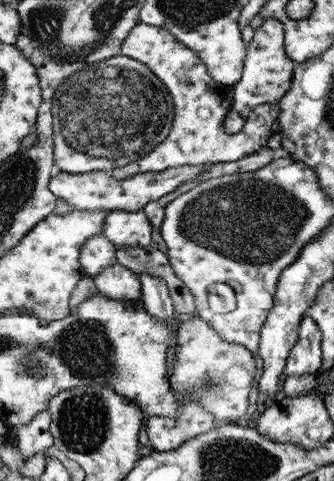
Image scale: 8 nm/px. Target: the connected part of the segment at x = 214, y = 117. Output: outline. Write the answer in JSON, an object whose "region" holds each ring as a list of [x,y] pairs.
{"region":[[[142,23],[136,24],[124,40],[120,54],[146,64],[167,85],[175,104],[175,118],[174,126],[164,143],[138,162],[110,170],[110,174],[116,180],[125,180],[136,174],[160,172],[167,168],[184,165],[194,166],[240,160],[266,147],[269,140],[273,138],[272,132],[282,110],[278,102],[256,105],[256,108],[250,111],[240,132],[228,133],[226,131],[227,115],[232,109],[233,86],[218,84],[208,72],[204,60],[181,43],[166,28]]]}

